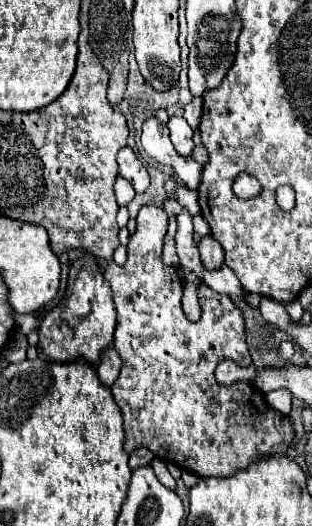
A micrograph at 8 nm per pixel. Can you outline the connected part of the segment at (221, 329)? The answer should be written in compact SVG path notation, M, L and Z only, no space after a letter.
M141 208L139 210L139 216L137 216L137 230L135 234L131 234L131 240L127 244L127 262L123 266L117 266L117 264L107 264L105 268L105 278L109 280L111 284L111 290L113 290L113 302L115 302L115 308L117 308L117 328L115 328L115 334L113 334L113 346L115 350L119 352L121 360L123 360L123 366L121 366L121 372L119 372L119 378L115 380L115 384L111 386L111 392L115 396L115 402L119 404L121 412L123 412L123 420L125 420L125 434L127 434L127 440L125 440L125 452L131 454L135 448L149 448L157 458L165 460L165 462L173 462L173 464L179 464L183 470L191 470L195 472L197 476L201 478L209 478L209 476L231 476L235 474L235 470L241 470L245 466L249 466L251 462L267 456L267 454L285 454L293 436L295 436L295 430L293 430L293 424L289 420L289 416L281 414L279 410L273 412L273 408L269 408L271 412L259 412L255 408L255 402L251 400L253 396L253 386L247 384L247 382L235 382L231 386L223 386L215 380L215 366L219 364L219 360L223 358L231 358L235 360L239 366L247 366L251 364L251 356L249 356L249 350L247 350L247 344L245 344L245 320L243 320L243 312L233 304L233 300L227 296L227 294L219 294L215 290L211 290L209 286L201 284L197 288L197 296L199 296L199 304L201 304L201 318L197 322L191 322L187 320L187 316L183 316L183 310L181 310L181 296L183 296L183 280L179 276L179 268L173 268L173 266L165 266L163 260L161 260L161 254L163 254L163 238L167 234L167 214L163 208Z

